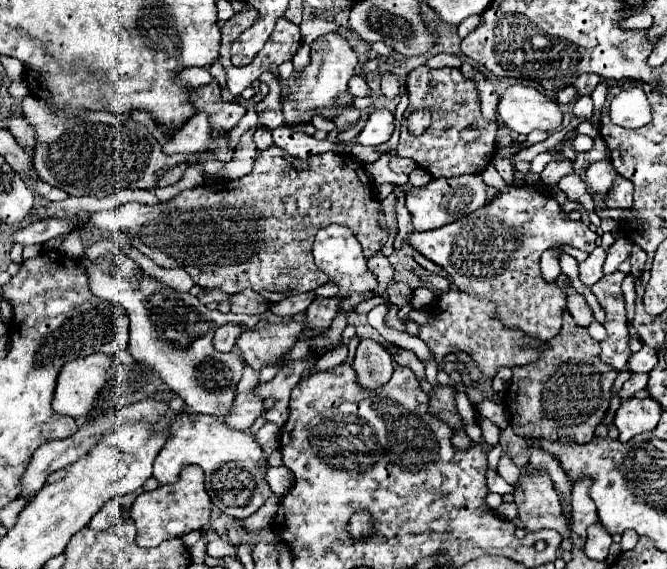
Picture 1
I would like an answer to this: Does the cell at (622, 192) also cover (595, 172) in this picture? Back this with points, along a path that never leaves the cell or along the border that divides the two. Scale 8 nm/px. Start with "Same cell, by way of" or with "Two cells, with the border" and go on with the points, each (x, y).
Two cells, with the border (602, 202), (606, 199), (606, 196), (609, 195), (610, 190), (616, 183), (616, 179), (619, 175)

